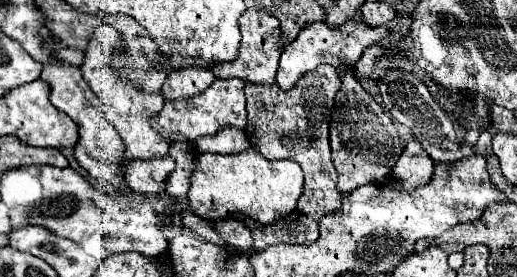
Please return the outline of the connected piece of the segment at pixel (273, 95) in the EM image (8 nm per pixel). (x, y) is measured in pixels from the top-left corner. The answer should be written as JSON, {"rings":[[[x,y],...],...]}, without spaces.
{"rings":[[[322,65],[306,71],[298,83],[282,91],[276,83],[250,83],[250,101],[246,101],[246,135],[266,159],[294,159],[304,171],[304,191],[298,199],[298,211],[314,221],[338,211],[342,193],[336,191],[336,169],[330,157],[328,123],[332,99],[340,87],[336,67]]]}

